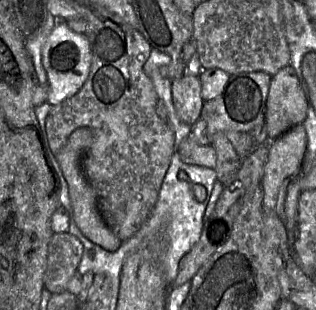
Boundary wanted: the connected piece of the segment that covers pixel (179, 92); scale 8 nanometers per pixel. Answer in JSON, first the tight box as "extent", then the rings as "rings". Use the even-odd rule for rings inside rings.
{"extent":[172,75,205,126],"rings":[[[183,75],[172,80],[173,104],[178,118],[193,126],[205,103],[201,96],[199,76]]]}

